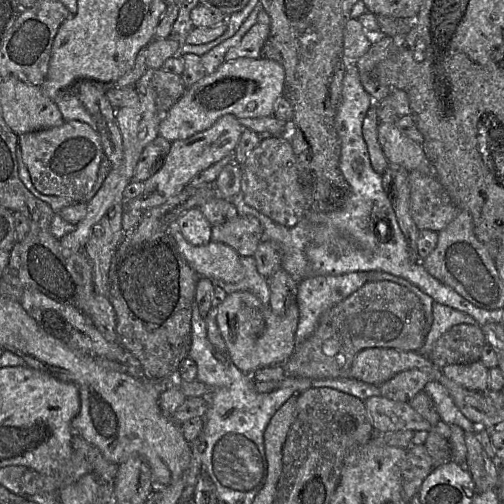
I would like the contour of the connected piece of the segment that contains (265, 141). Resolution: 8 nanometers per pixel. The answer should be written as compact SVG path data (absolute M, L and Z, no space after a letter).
M262 137L261 143L241 166L241 195L244 202L277 224L292 227L307 215L307 202L299 184L297 160L287 137Z

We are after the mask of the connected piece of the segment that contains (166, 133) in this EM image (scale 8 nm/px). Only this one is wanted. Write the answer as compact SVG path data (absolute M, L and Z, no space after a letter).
M240 58L224 62L215 72L205 75L191 87L186 88L160 122L158 134L172 143L177 140L185 140L198 132L207 130L225 115L233 115L237 119L273 116L275 104L284 94L284 82L284 67L276 61L264 58Z

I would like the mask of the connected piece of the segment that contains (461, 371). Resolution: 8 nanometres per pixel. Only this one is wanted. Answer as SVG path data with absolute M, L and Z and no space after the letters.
M481 361L469 364L453 364L442 368L442 372L449 379L476 392L489 390L489 371Z

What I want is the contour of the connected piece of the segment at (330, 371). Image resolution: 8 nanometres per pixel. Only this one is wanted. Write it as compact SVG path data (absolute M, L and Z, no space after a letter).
M369 282L329 308L312 335L296 345L292 355L282 365L288 376L310 380L350 378L353 360L364 349L420 351L427 336L425 323L424 309L417 295L394 282Z

